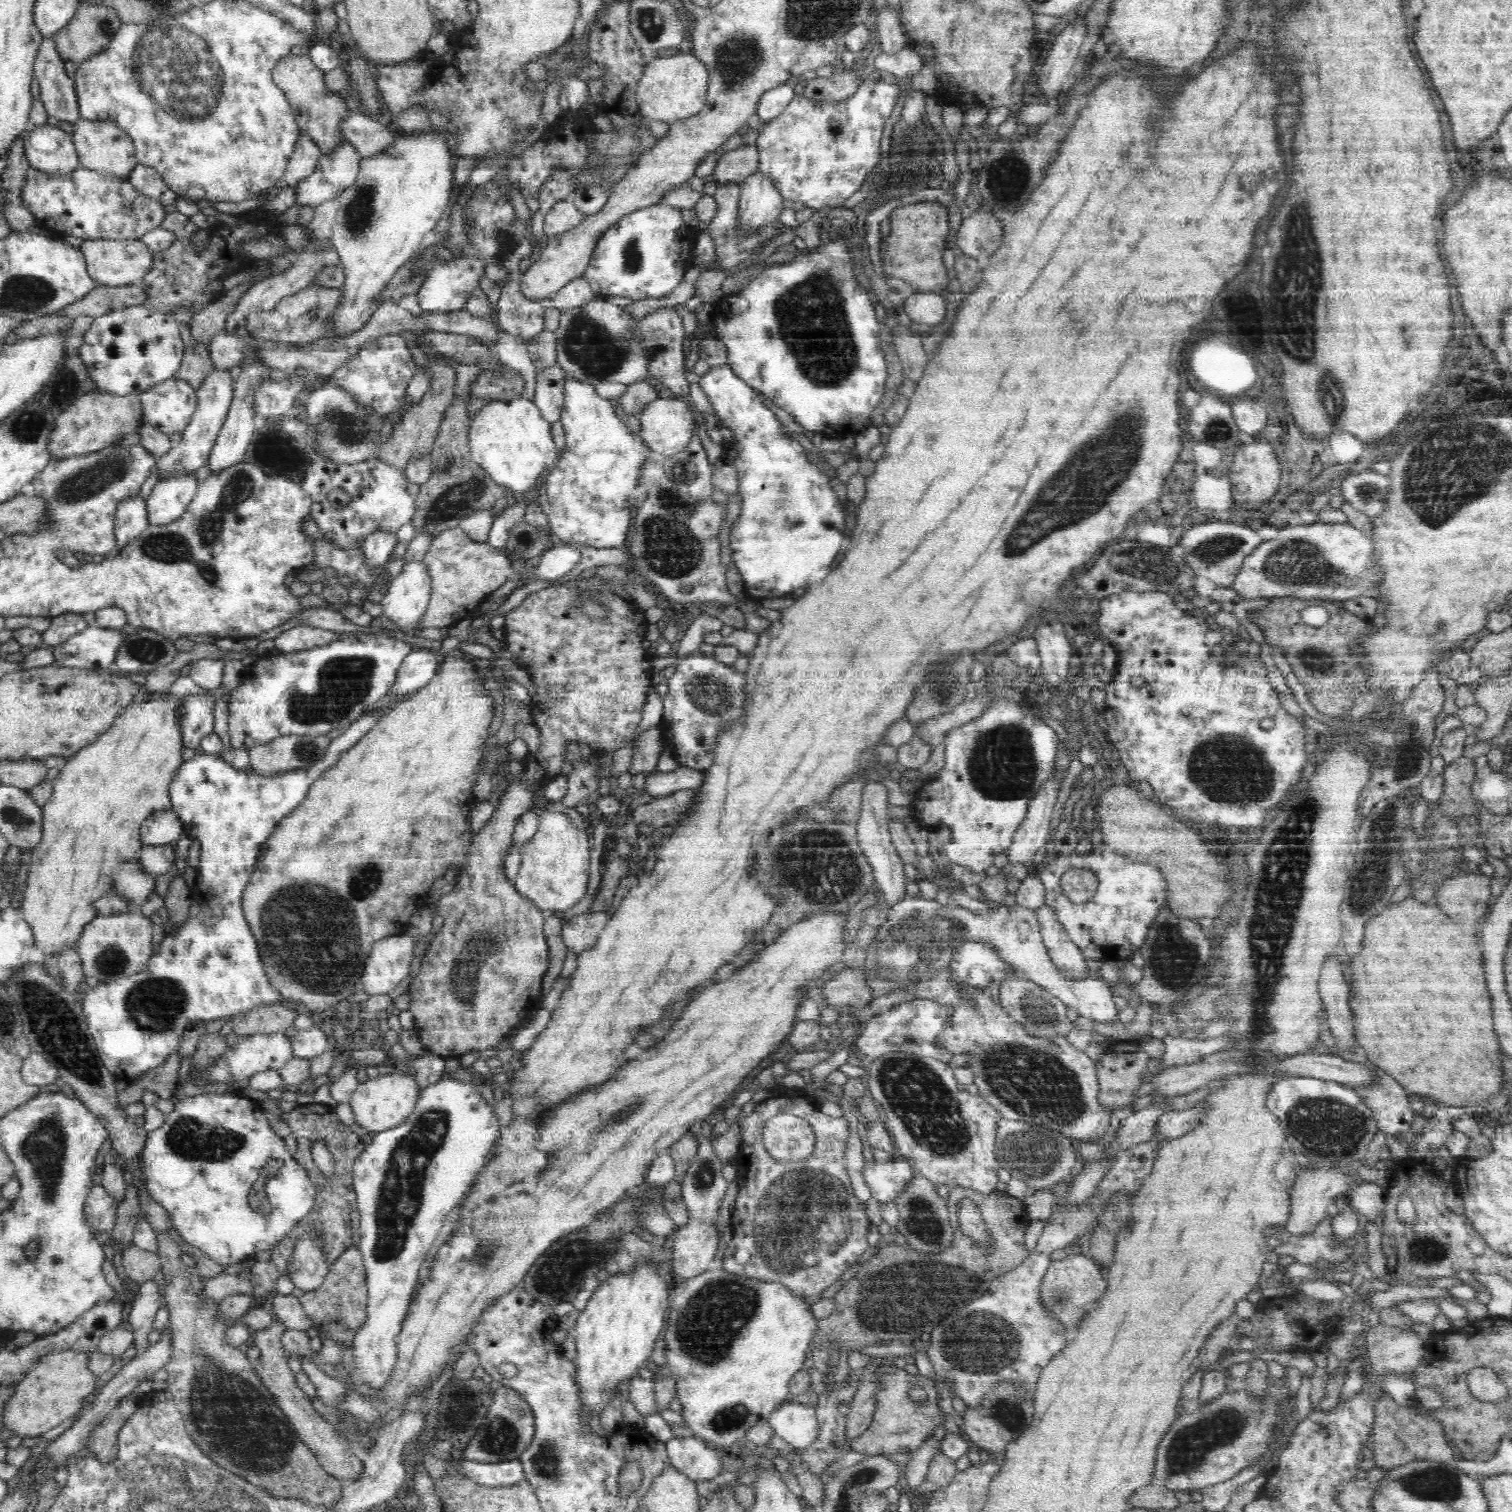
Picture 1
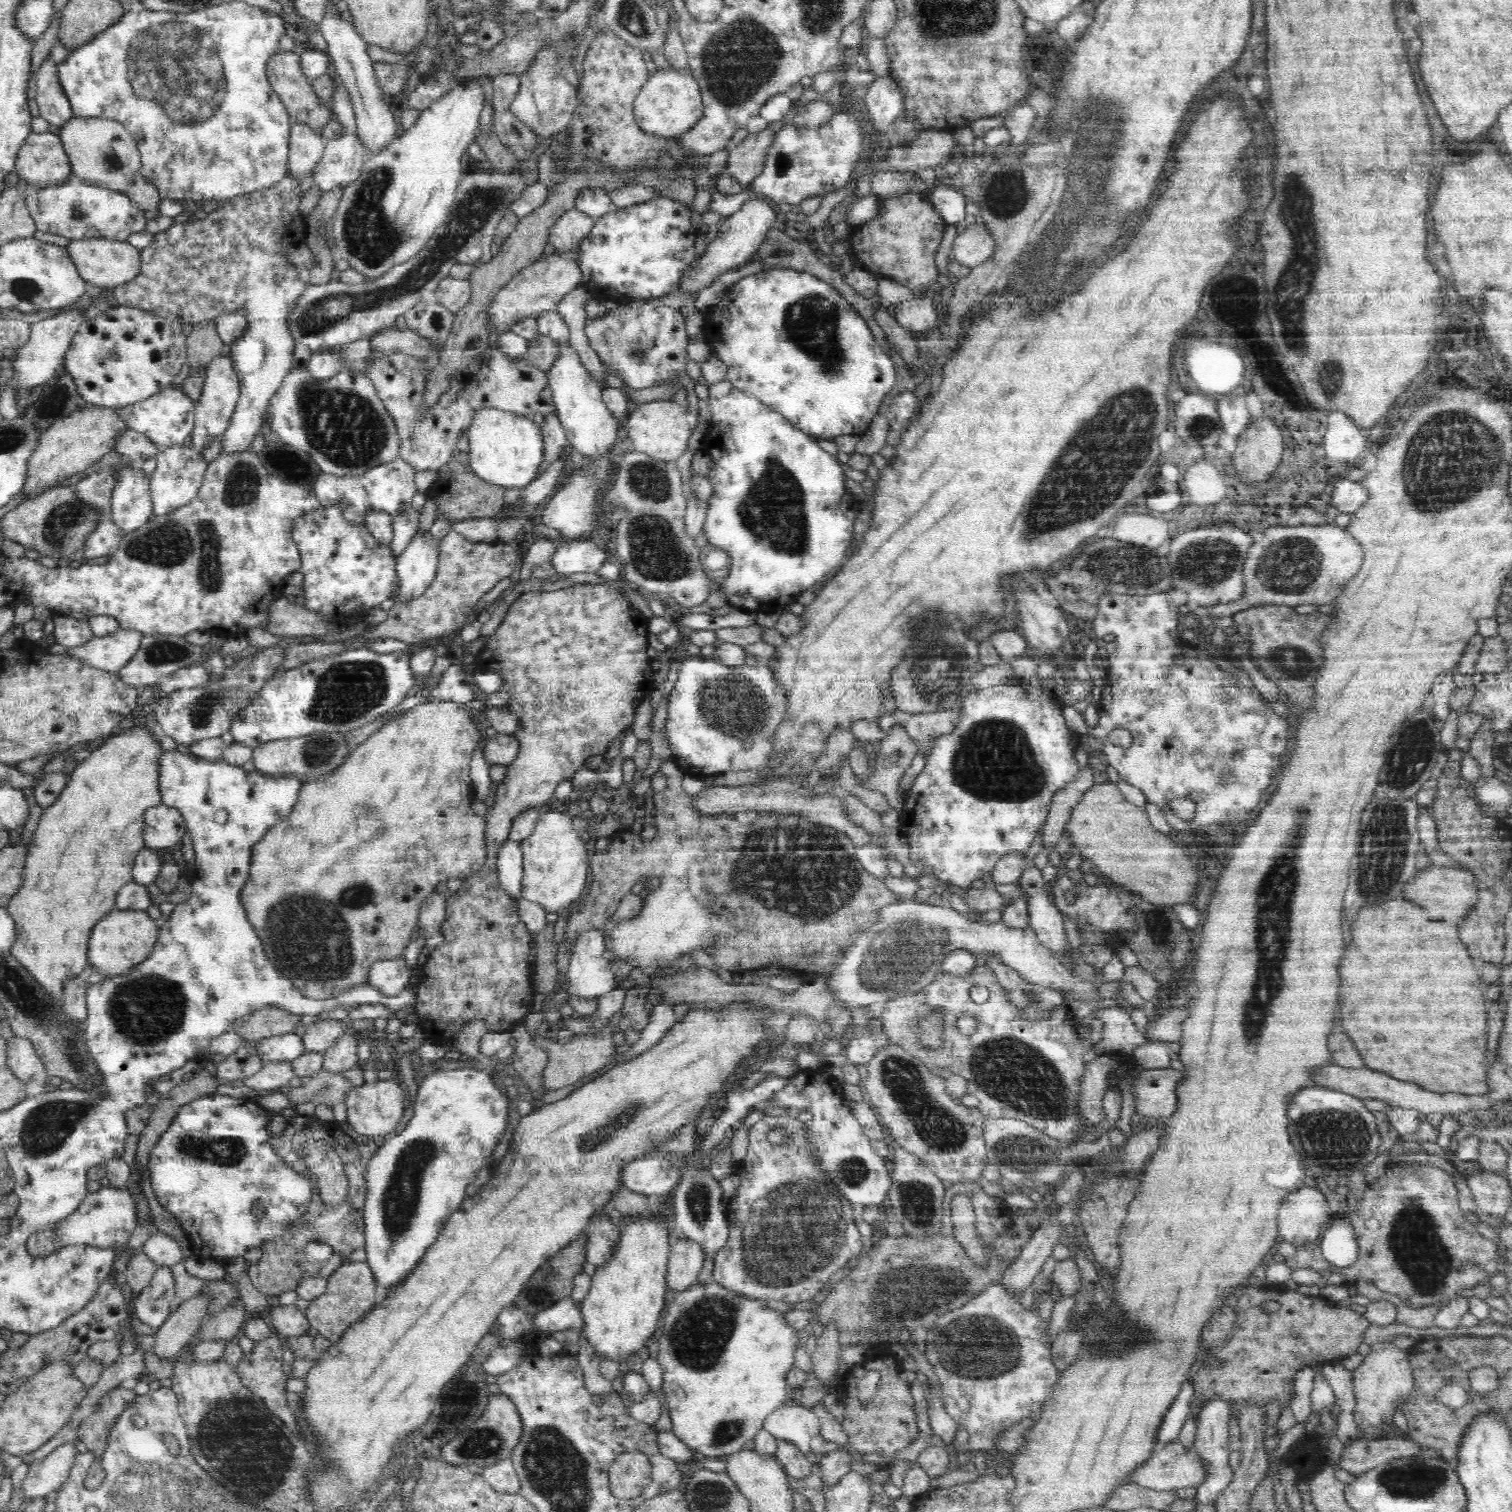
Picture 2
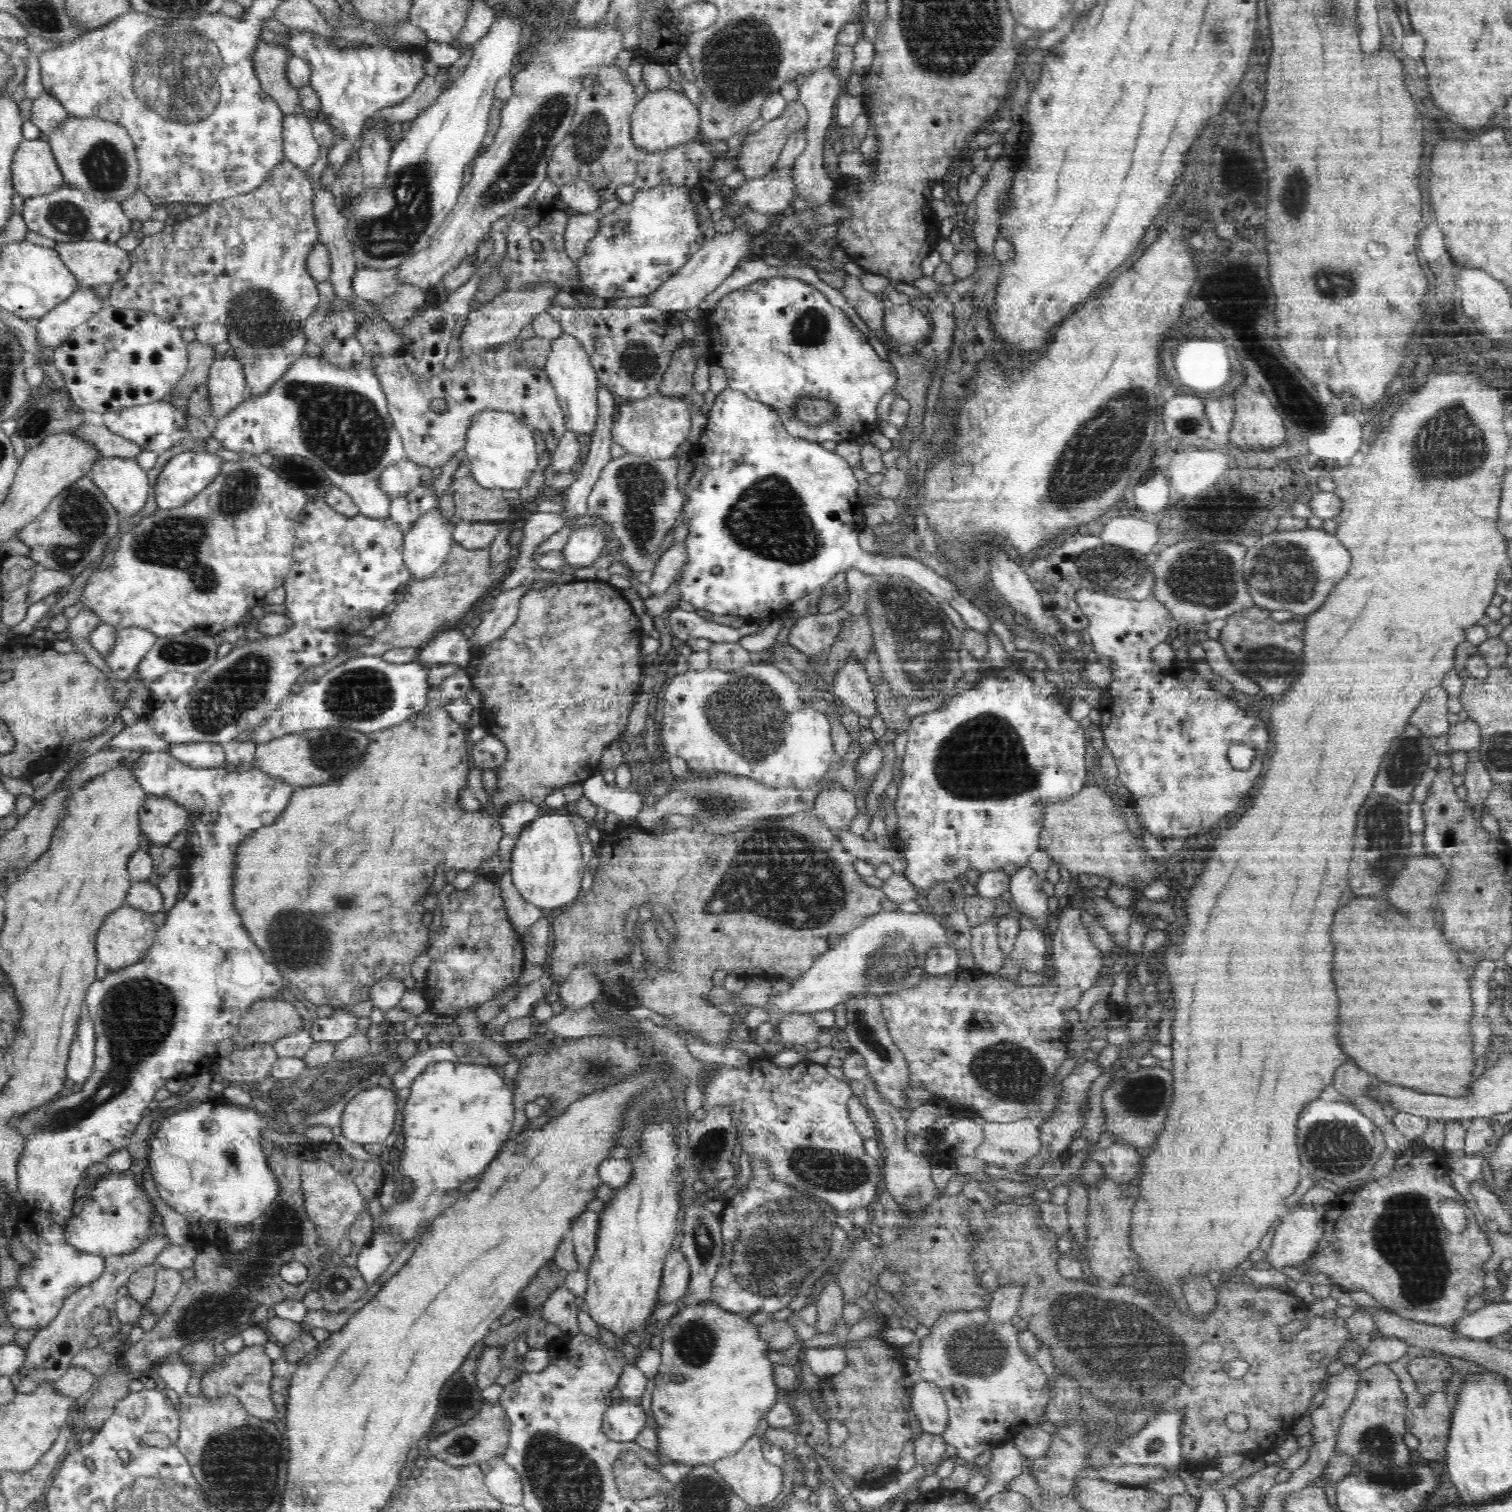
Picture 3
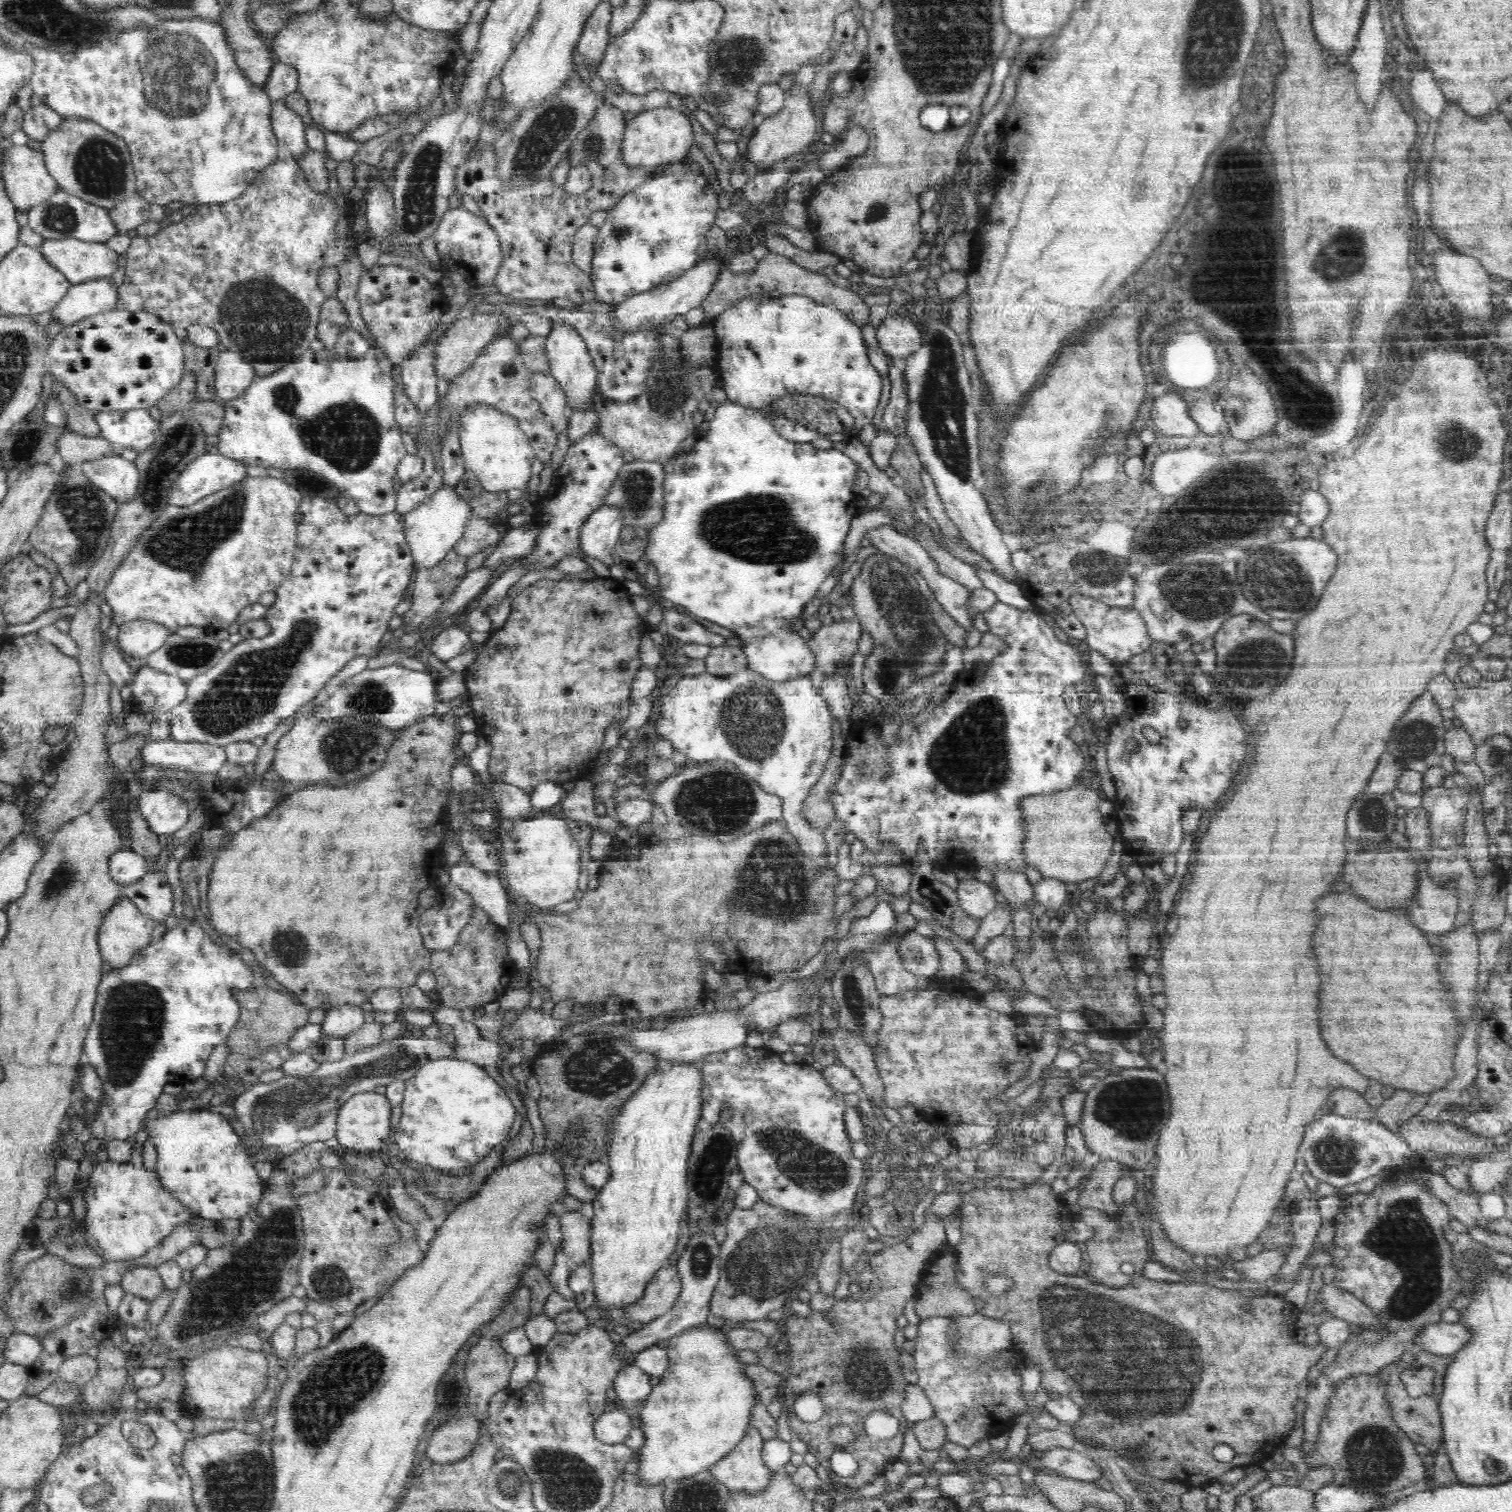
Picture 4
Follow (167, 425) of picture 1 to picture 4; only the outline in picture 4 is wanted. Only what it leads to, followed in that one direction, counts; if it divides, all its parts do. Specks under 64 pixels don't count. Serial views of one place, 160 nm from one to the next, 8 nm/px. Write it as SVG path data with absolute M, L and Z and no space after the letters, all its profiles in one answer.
M146 409L94 411L94 419L108 442L138 452L152 447L160 433L160 421L154 420Z

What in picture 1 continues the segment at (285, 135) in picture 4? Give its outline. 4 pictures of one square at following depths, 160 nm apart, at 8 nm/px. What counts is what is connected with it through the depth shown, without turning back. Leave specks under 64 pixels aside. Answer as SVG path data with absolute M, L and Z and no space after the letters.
M301 134L284 171L284 176L274 184L273 189L295 186L298 182L309 177L319 166L323 154L308 136Z

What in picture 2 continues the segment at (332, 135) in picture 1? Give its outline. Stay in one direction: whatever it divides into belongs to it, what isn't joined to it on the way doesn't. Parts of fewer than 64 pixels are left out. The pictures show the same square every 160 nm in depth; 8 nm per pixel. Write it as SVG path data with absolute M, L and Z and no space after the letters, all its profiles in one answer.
M279 50L277 53L272 54L266 65L266 74L271 87L288 109L292 123L304 123L310 128L320 131L332 119L330 106L319 101L313 85L307 80L303 70L301 70L299 56L293 51Z

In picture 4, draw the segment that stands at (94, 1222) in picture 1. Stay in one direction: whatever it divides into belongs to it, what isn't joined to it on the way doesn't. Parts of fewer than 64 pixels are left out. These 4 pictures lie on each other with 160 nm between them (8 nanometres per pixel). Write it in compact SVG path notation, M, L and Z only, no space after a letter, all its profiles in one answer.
M105 1157L91 1167L89 1184L83 1190L86 1215L82 1222L85 1223L87 1245L105 1260L114 1262L136 1260L154 1246L158 1246L178 1225L188 1223L188 1220L194 1216L188 1207L184 1207L164 1189L156 1170L146 1169L144 1166L137 1167L129 1162L111 1161Z

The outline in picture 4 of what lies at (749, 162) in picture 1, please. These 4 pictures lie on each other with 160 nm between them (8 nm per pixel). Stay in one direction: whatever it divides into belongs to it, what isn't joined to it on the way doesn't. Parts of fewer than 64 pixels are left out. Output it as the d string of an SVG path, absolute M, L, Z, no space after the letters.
M794 84L785 91L785 103L780 112L766 117L756 128L748 142L748 160L754 162L760 170L771 168L775 163L788 160L795 154L810 149L810 142L816 136L816 112L810 99L808 86Z

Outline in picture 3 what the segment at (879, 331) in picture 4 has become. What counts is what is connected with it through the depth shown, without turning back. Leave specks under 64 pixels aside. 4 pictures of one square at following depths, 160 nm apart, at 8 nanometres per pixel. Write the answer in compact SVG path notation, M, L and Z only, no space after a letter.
M916 303L889 304L885 310L883 327L898 345L920 347L930 330L928 318L918 310Z

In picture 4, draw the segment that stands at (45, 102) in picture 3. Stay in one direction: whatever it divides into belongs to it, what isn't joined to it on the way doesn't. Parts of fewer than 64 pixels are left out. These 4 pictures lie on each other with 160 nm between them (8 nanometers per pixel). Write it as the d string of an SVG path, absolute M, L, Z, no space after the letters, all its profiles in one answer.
M40 104L25 113L22 130L30 139L42 142L48 133L56 130L62 124L63 120L64 118L55 110L48 108L45 104Z

